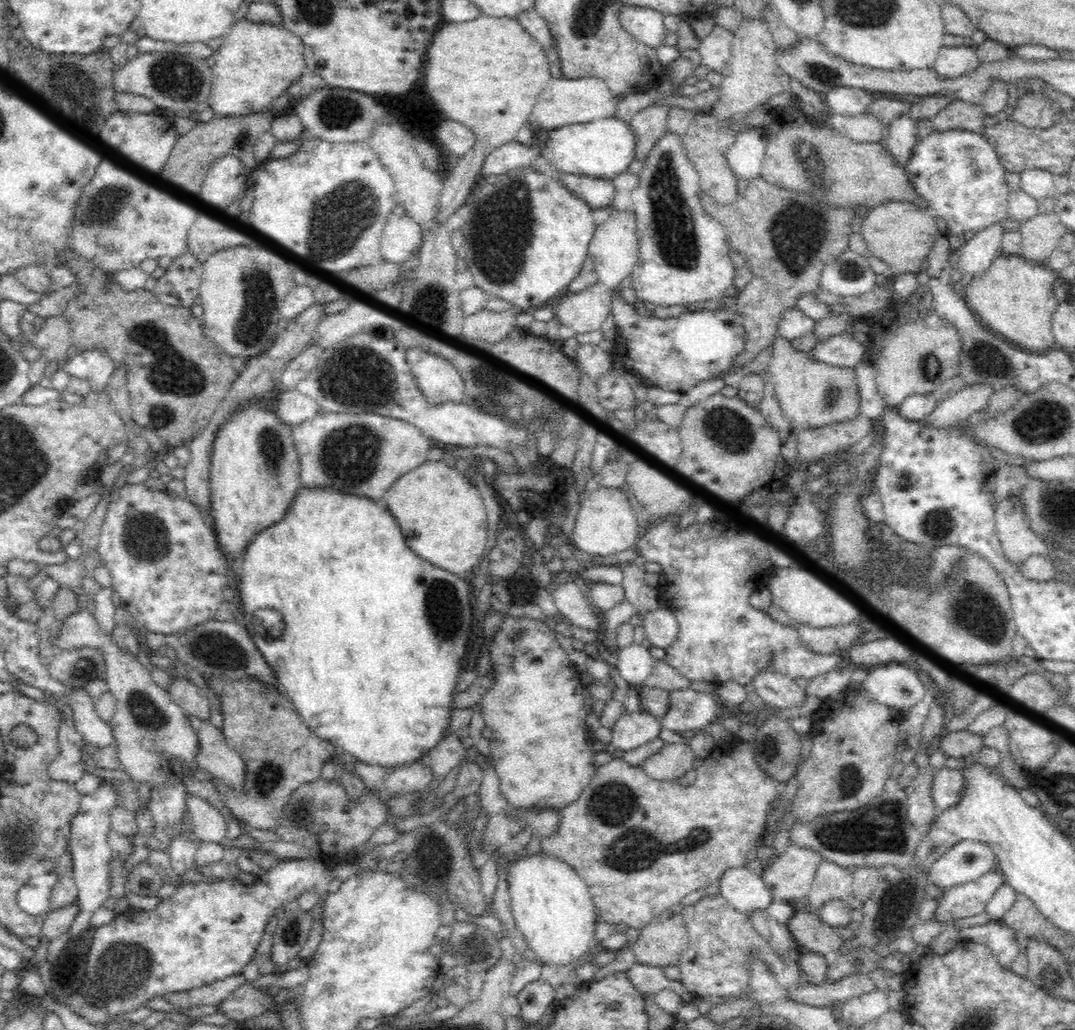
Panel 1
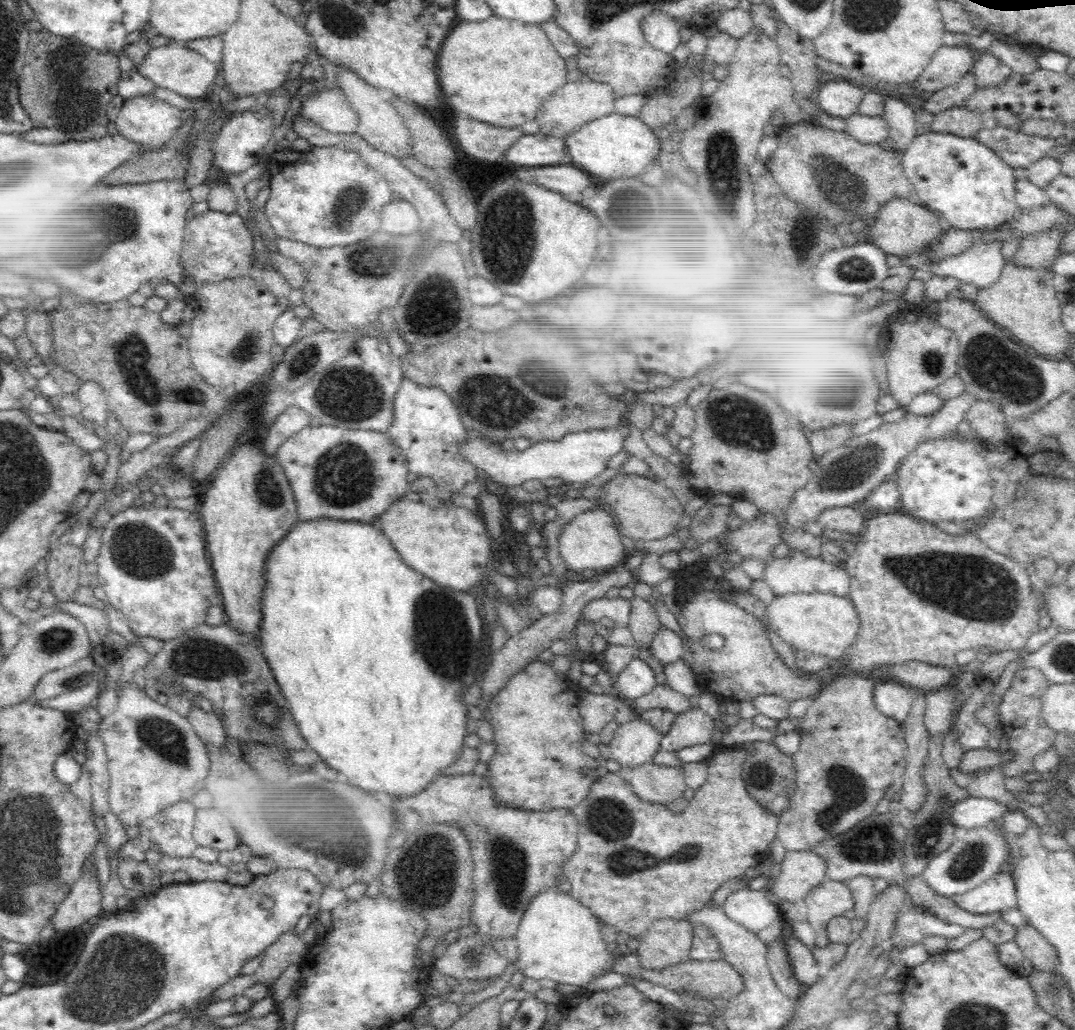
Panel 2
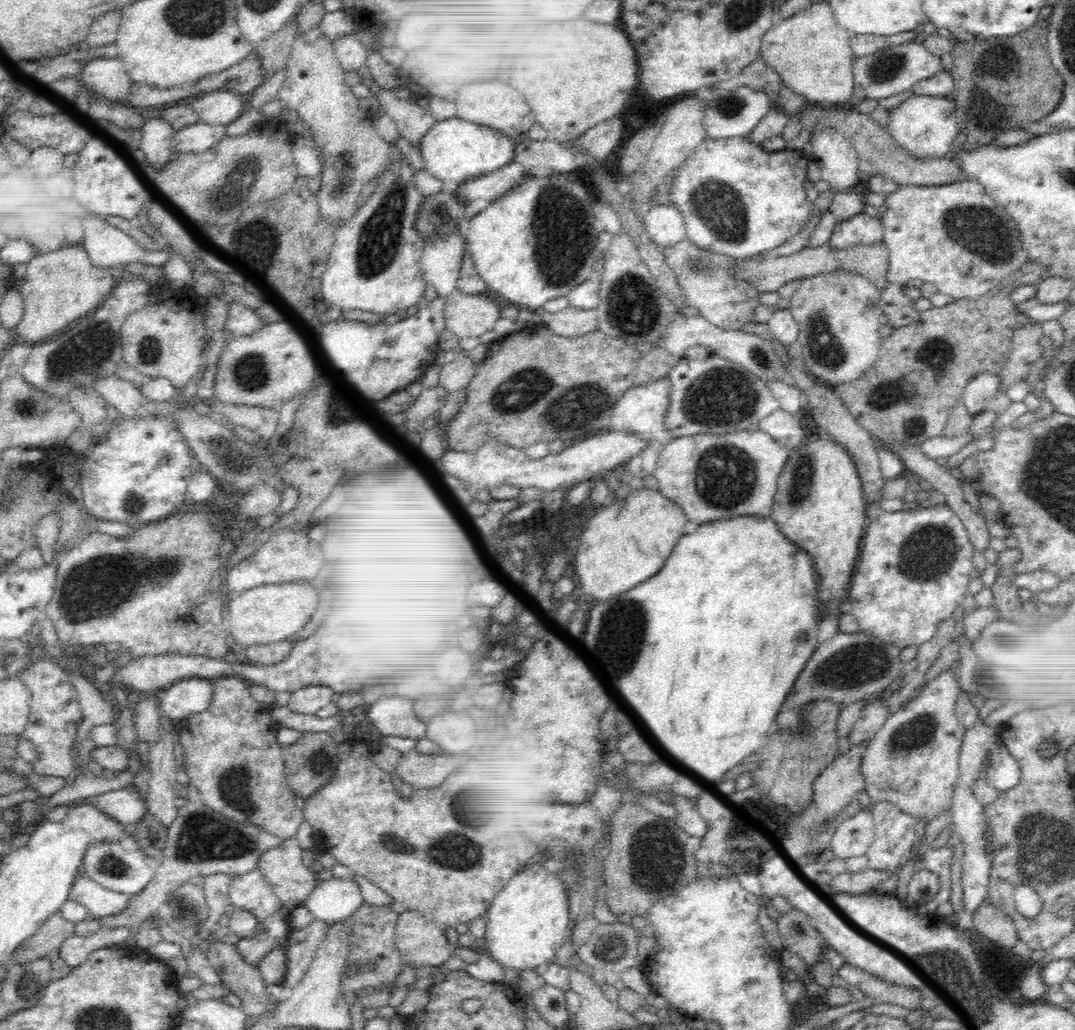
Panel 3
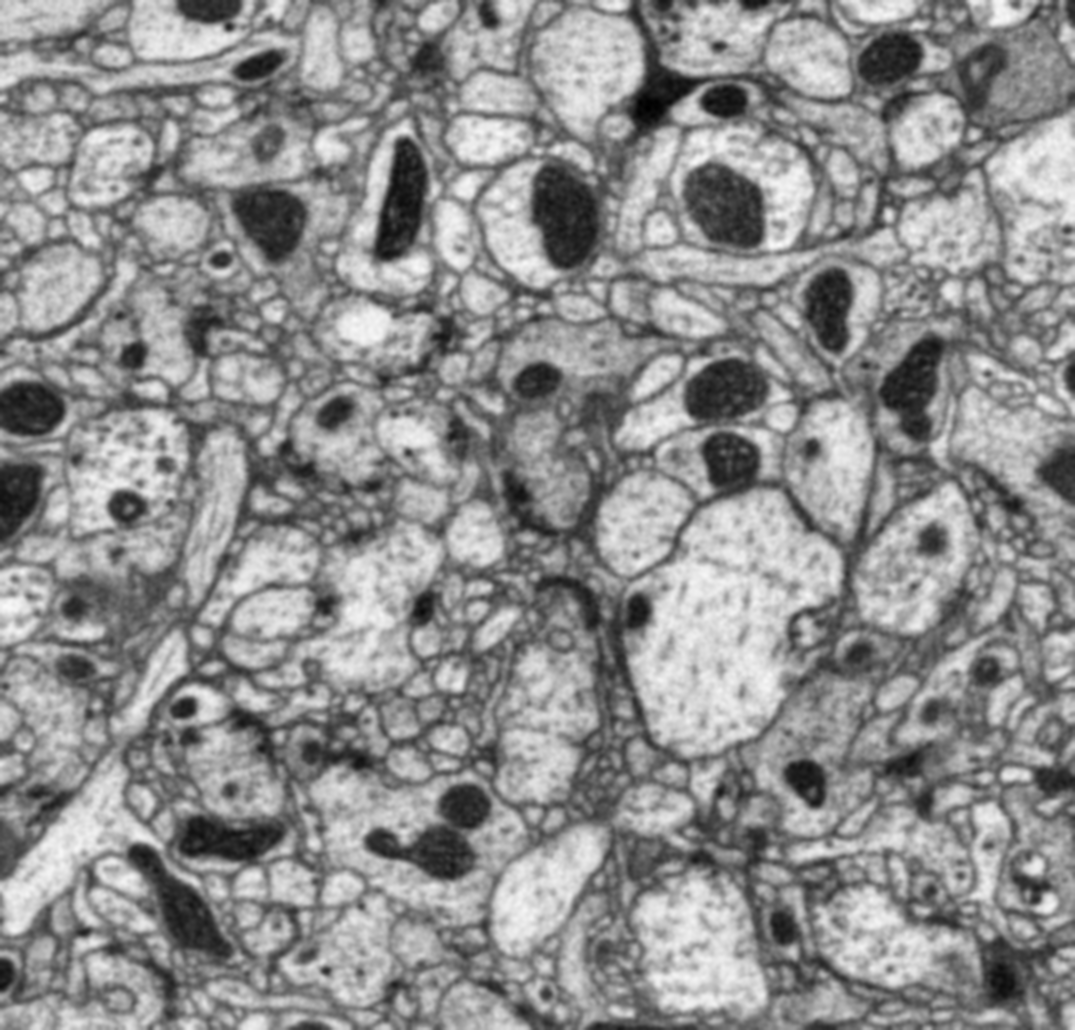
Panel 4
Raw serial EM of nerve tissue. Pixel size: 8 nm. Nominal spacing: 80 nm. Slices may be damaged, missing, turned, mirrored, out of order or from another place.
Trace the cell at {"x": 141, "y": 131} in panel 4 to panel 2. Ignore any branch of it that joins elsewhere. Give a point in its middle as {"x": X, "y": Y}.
{"x": 957, "y": 177}

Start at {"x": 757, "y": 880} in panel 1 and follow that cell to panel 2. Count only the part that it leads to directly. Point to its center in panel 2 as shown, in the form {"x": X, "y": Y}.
{"x": 754, "y": 910}

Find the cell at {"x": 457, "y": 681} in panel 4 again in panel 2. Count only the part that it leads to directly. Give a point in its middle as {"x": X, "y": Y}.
{"x": 637, "y": 679}

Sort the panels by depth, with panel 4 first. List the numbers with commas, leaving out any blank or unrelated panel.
4, 1, 3, 2

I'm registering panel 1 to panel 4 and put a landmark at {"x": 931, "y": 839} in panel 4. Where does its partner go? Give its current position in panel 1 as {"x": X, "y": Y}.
{"x": 144, "y": 837}

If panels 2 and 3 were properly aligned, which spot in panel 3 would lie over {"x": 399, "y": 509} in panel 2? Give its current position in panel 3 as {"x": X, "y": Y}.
{"x": 667, "y": 517}

